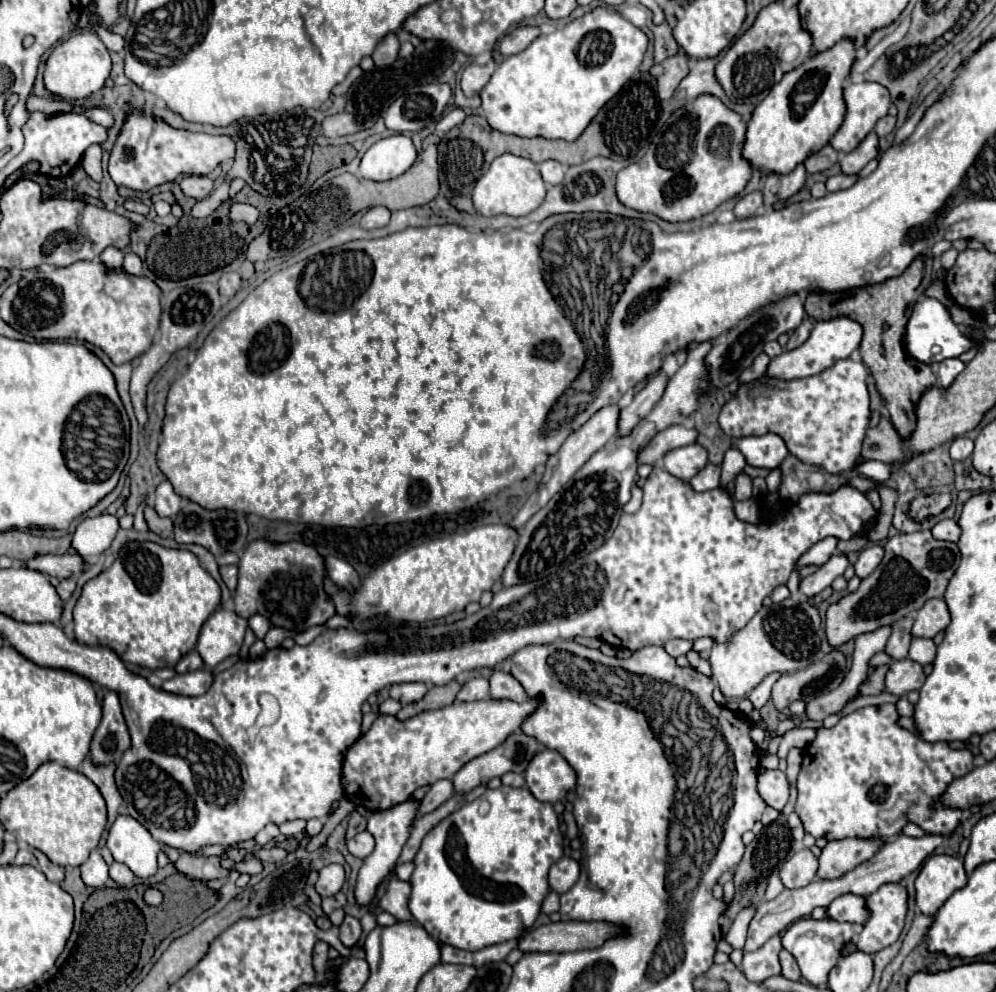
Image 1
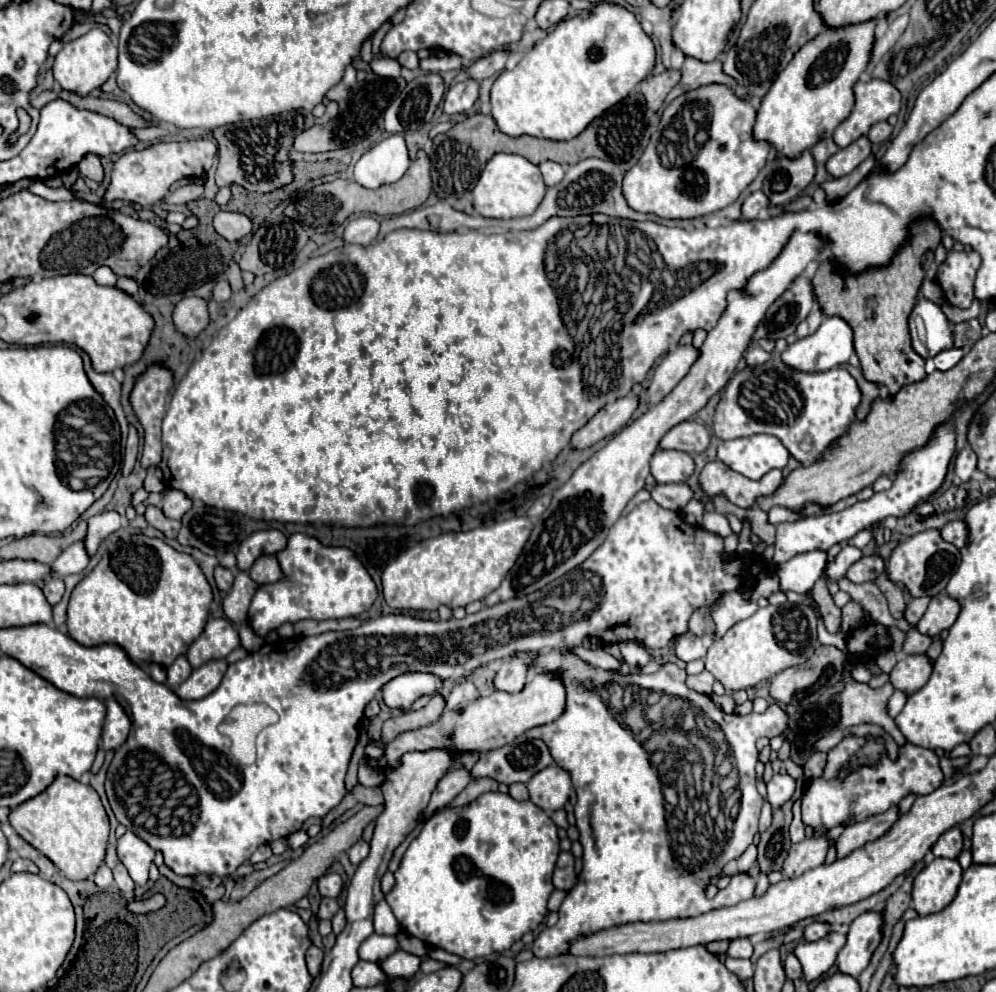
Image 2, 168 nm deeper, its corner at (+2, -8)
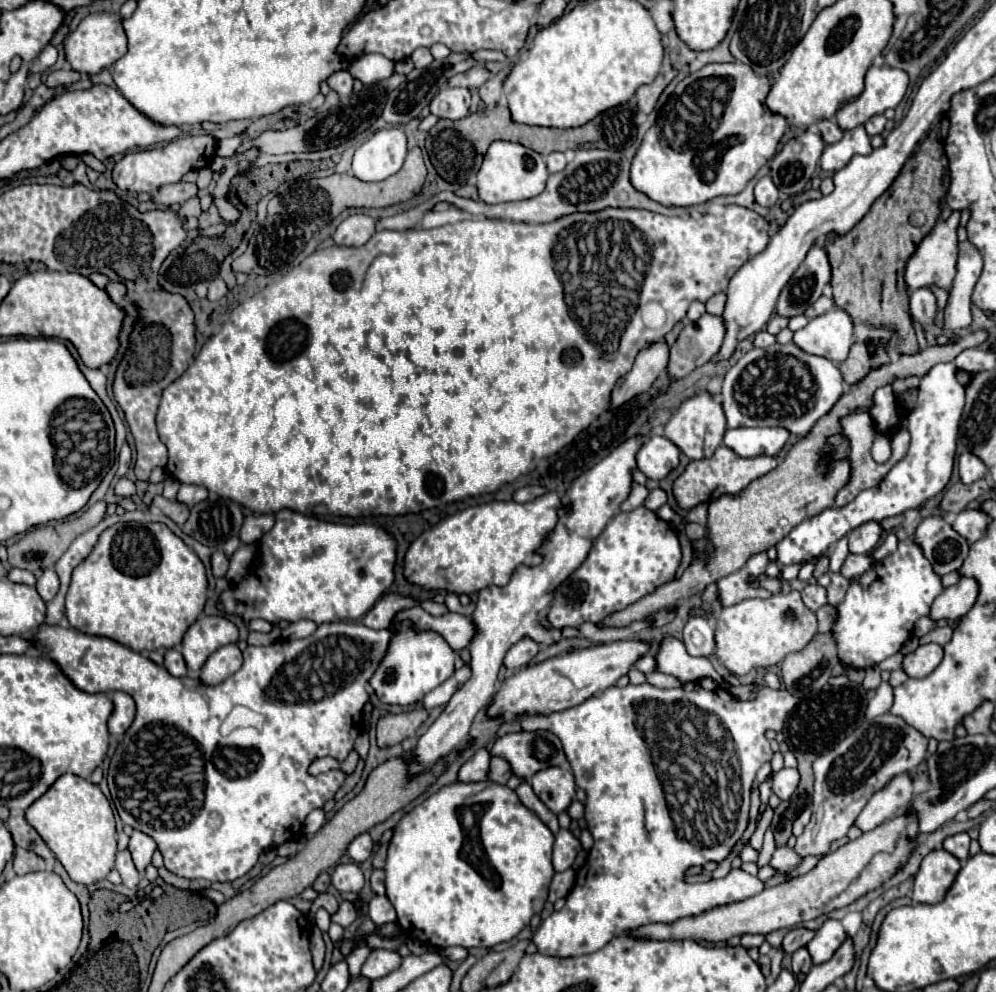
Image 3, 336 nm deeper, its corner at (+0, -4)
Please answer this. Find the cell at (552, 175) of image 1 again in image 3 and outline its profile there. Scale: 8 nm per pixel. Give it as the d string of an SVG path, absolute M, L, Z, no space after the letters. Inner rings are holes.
M550 153L550 155L544 157L544 161L546 161L546 167L548 167L550 173L562 171L562 169L566 167L566 157L564 157L564 153Z

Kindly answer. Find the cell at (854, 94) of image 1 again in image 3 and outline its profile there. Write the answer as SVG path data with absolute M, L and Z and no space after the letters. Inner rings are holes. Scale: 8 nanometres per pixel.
M870 67L864 81L864 91L856 101L840 107L836 123L842 131L852 131L864 125L874 115L894 109L908 89L908 75L892 67Z

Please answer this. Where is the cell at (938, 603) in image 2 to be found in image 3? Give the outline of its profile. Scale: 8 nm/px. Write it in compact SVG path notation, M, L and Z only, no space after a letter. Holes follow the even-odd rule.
M960 577L960 581L956 585L944 589L934 599L932 609L930 609L930 619L932 621L940 621L940 619L956 621L956 619L964 617L972 609L976 595L978 595L976 581L968 579L968 577Z

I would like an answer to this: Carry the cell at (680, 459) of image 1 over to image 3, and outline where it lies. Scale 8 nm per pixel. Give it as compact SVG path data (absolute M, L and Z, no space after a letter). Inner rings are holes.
M652 435L636 455L638 469L648 479L664 479L680 465L680 449L662 435Z

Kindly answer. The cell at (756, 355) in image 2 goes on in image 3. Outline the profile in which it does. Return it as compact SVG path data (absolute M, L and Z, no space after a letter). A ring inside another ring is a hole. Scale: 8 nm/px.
M758 331L754 335L754 347L758 347L758 349L768 349L774 343L776 343L776 337L768 335L768 331Z

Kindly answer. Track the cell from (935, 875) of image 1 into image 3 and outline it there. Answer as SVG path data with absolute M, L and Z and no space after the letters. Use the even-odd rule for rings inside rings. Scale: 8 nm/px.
M932 851L922 859L920 871L914 879L912 901L914 903L940 903L960 871L960 861L948 851Z

